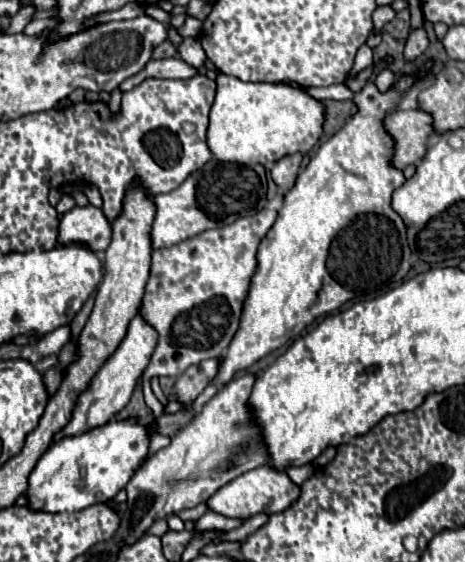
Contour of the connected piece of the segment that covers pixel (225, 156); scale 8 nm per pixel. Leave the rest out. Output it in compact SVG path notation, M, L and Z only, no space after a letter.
M220 73L218 93L210 109L210 127L208 127L208 147L212 155L220 161L232 161L242 165L266 165L276 163L278 159L292 153L308 153L324 133L324 105L310 97L304 87L290 87L286 83L246 83L232 75Z

